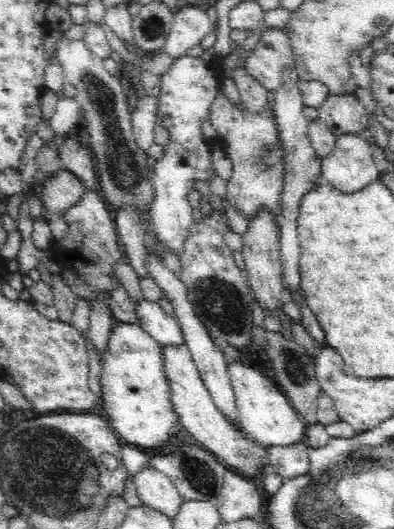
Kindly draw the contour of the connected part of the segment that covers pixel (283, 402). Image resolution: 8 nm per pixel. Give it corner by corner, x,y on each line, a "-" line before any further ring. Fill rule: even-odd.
240,361
229,364
228,373
235,392
238,423
245,429
245,432
249,433
249,436
268,448
304,442
308,426
298,416
293,404
290,404
289,397
277,383
272,383
258,370

